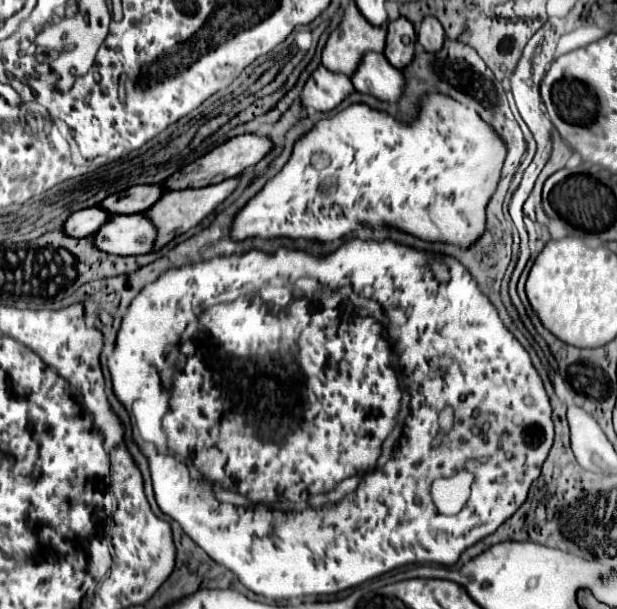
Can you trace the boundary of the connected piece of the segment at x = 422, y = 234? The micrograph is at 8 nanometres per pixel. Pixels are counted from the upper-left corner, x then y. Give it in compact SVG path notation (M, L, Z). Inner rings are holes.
M426 94L426 98L418 100L418 114L412 122L400 122L398 118L392 118L388 112L380 112L374 110L366 104L350 104L348 108L318 120L312 130L308 130L302 138L296 140L290 160L284 164L284 168L270 178L264 188L246 202L246 206L242 210L236 212L232 226L230 226L230 240L234 242L242 242L246 238L262 238L262 240L270 240L270 238L304 238L304 240L318 240L322 244L338 240L346 234L350 234L356 226L366 226L370 230L376 230L380 226L390 226L390 228L398 228L402 232L408 232L420 240L426 242L444 242L444 244L452 244L452 246L470 246L470 242L476 242L478 238L482 238L484 230L486 230L486 206L498 186L498 178L500 178L500 170L506 158L506 144L502 142L500 134L488 124L482 122L482 118L478 118L478 114L474 114L474 110L470 110L468 106L462 106L462 102L454 102L454 98L446 98L444 94ZM314 156L316 160L322 160L322 170L314 164ZM328 182L330 182L330 208L326 208L324 204L328 204Z

